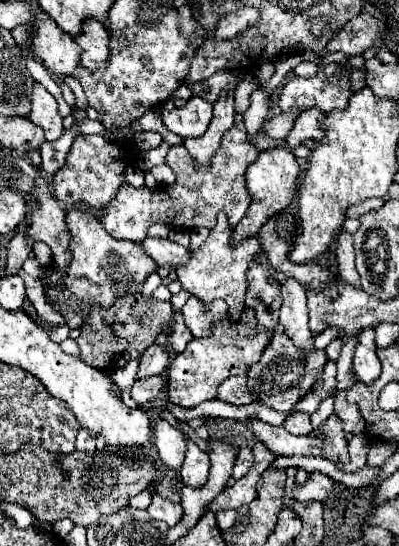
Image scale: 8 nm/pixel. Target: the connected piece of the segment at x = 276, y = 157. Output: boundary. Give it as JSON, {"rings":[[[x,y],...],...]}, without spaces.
{"rings":[[[277,147],[277,151],[261,151],[257,161],[247,169],[247,189],[251,195],[251,205],[245,213],[245,217],[235,225],[233,229],[233,243],[239,243],[241,239],[247,239],[251,235],[257,235],[259,229],[273,217],[277,211],[283,211],[295,197],[297,193],[297,183],[299,183],[301,167],[293,153],[287,147]]]}

